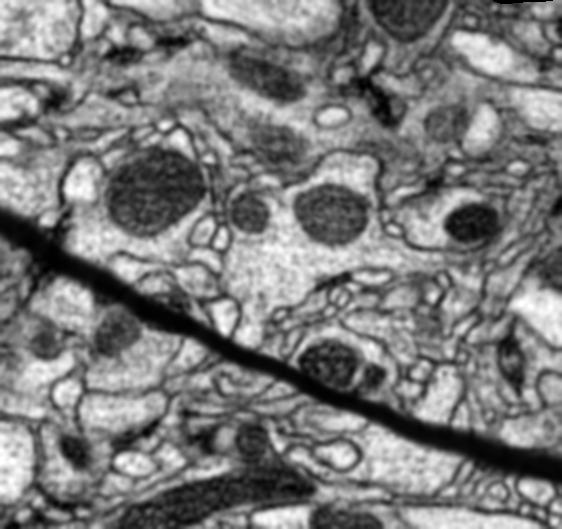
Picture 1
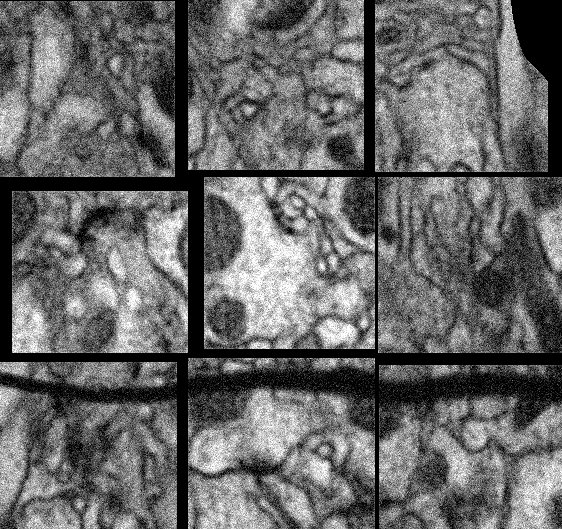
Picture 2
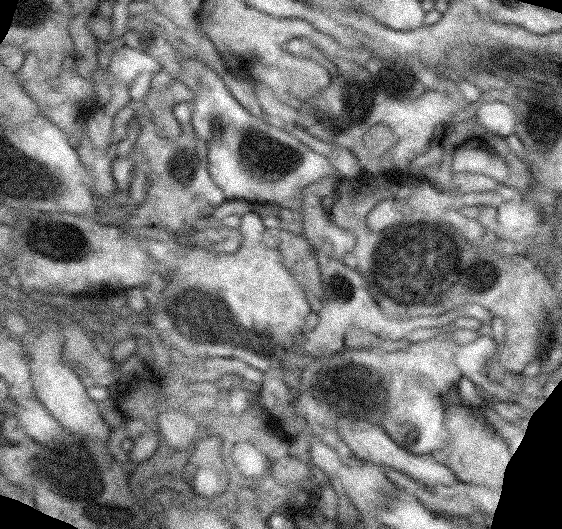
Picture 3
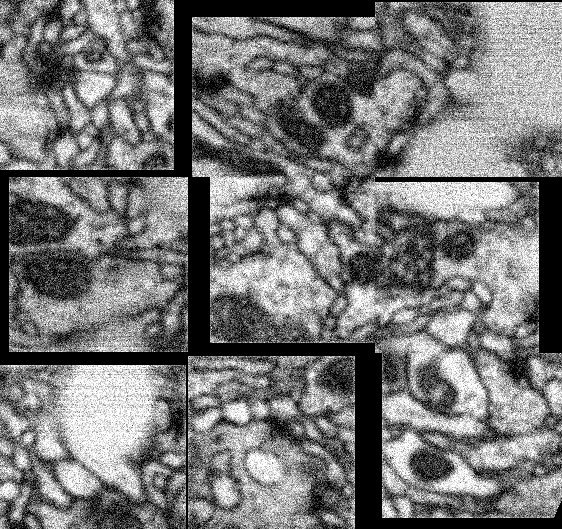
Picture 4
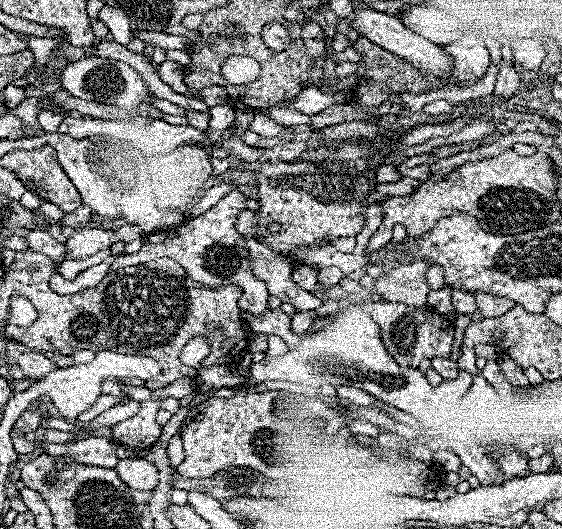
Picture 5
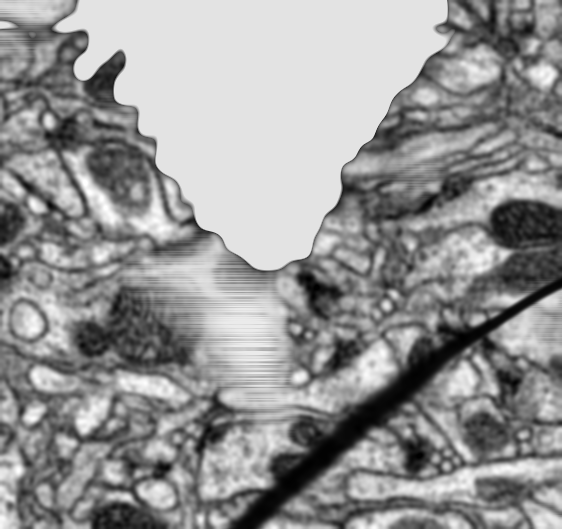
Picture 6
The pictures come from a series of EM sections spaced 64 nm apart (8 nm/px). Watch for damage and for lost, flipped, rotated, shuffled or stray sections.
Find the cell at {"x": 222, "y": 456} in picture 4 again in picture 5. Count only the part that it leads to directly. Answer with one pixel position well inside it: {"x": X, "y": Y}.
{"x": 278, "y": 37}

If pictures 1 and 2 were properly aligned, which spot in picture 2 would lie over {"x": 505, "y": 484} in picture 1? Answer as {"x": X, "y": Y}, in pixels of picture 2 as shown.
{"x": 474, "y": 12}

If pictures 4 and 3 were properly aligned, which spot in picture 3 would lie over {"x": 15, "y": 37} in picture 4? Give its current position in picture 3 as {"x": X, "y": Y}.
{"x": 70, "y": 4}

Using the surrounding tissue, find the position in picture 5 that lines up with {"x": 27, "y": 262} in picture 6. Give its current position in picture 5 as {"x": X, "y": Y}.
{"x": 20, "y": 254}

